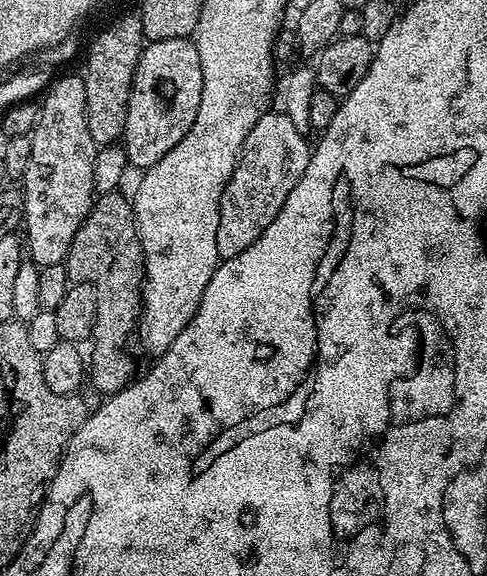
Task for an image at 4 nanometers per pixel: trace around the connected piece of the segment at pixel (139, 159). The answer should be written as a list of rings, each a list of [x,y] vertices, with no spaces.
[[[193,39],[156,40],[143,47],[136,62],[120,137],[131,169],[145,170],[160,162],[160,158],[164,158],[164,154],[168,154],[168,150],[172,150],[172,146],[192,130],[196,110],[200,110],[203,86],[200,54]]]

